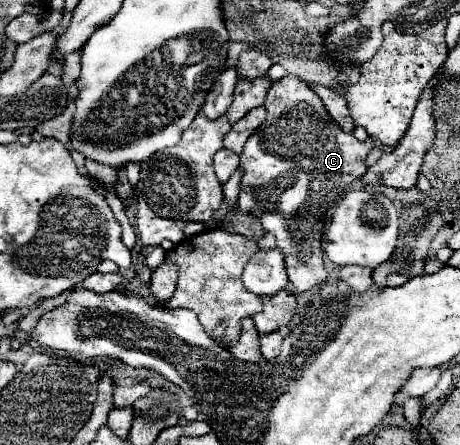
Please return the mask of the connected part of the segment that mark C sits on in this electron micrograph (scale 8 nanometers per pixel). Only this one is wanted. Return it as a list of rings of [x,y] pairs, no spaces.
[[[287,75],[275,81],[265,99],[267,119],[257,127],[257,131],[247,139],[245,151],[241,153],[241,167],[245,171],[243,185],[239,193],[239,209],[243,213],[253,213],[261,219],[263,229],[275,233],[277,247],[285,255],[287,275],[291,289],[301,293],[317,283],[327,279],[327,271],[323,267],[321,257],[321,235],[325,227],[325,215],[329,207],[339,201],[341,193],[363,173],[367,171],[365,159],[371,149],[371,139],[361,143],[351,133],[339,129],[339,125],[331,119],[329,111],[325,109],[319,95],[311,89],[307,81],[297,75]]]

